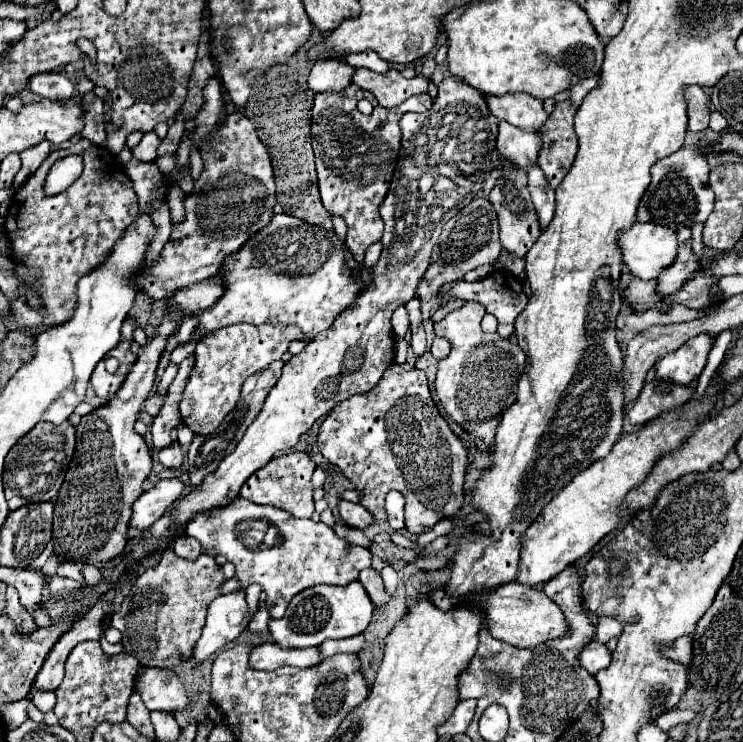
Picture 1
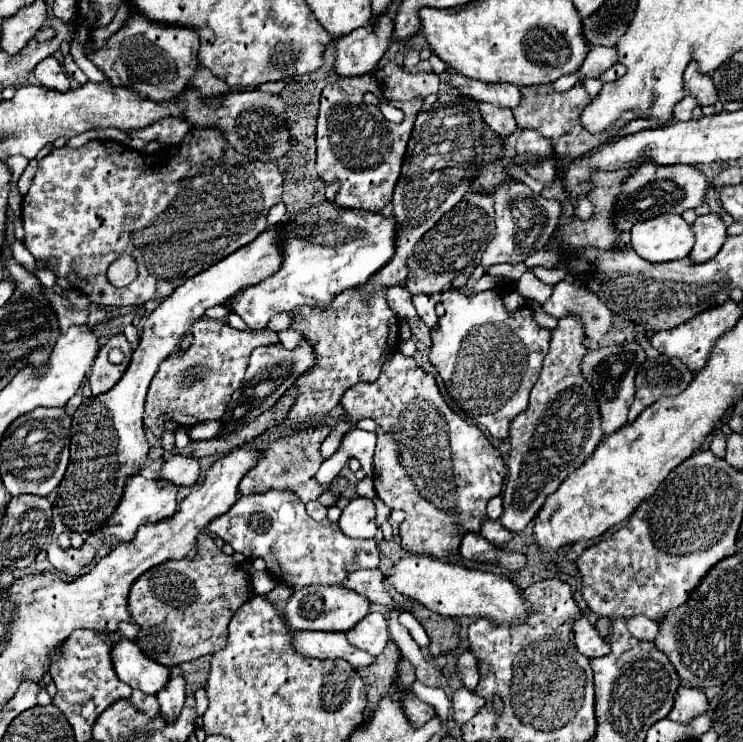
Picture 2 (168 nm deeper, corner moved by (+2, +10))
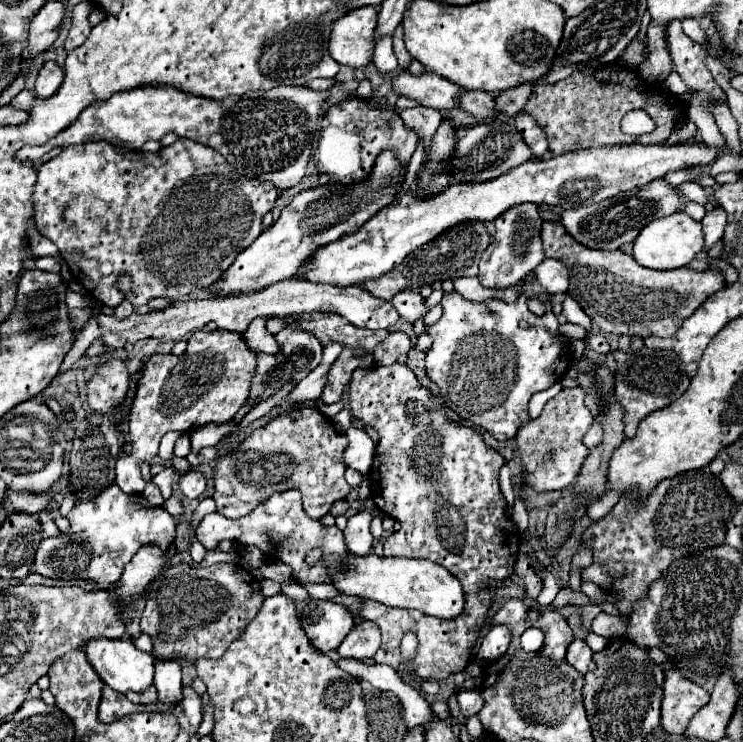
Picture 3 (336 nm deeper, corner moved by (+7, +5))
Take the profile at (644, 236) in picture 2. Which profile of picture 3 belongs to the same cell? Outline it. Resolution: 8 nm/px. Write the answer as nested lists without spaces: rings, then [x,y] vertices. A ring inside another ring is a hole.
[[[686,212],[670,214],[668,218],[660,218],[650,222],[634,240],[634,260],[644,268],[654,270],[674,270],[688,266],[698,252],[704,248],[704,232],[702,224],[692,220]]]

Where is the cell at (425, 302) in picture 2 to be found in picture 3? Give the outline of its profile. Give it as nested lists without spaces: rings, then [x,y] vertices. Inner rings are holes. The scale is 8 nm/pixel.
[[[412,288],[398,292],[390,302],[398,310],[398,314],[408,322],[416,322],[418,318],[422,318],[426,314],[424,298],[418,292],[414,292]]]

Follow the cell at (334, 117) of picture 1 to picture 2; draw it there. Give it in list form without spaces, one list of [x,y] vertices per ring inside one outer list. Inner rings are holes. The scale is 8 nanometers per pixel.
[[[371,75],[337,79],[323,89],[317,117],[317,173],[323,183],[339,185],[335,195],[335,203],[339,207],[377,213],[391,199],[411,135],[411,125],[415,121],[415,113],[423,105],[423,99],[415,97],[411,101],[397,103],[397,107],[405,113],[405,119],[401,123],[391,123],[381,115],[379,107],[363,103],[363,93],[367,91],[383,99],[379,83]]]

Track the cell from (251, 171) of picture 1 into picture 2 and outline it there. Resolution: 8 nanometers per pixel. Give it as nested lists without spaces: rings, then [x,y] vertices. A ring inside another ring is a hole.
[[[193,127],[185,139],[179,143],[179,145],[173,145],[173,147],[163,147],[159,149],[159,153],[155,155],[147,155],[147,153],[137,153],[129,147],[123,147],[121,143],[117,141],[89,141],[85,143],[83,147],[79,149],[73,149],[69,145],[63,145],[59,149],[53,149],[49,155],[45,155],[41,161],[39,161],[39,167],[37,167],[37,173],[35,173],[35,181],[31,183],[27,195],[23,197],[23,205],[21,205],[21,215],[23,215],[23,229],[25,229],[25,247],[29,249],[29,253],[37,259],[37,261],[45,261],[49,271],[55,273],[55,277],[59,279],[67,279],[77,291],[81,291],[83,295],[89,297],[89,301],[93,305],[113,305],[113,307],[119,307],[119,305],[143,305],[151,299],[161,299],[161,297],[167,297],[171,293],[171,289],[179,287],[183,281],[181,279],[187,279],[187,277],[193,277],[197,273],[201,273],[203,269],[211,267],[213,263],[221,261],[223,257],[235,253],[237,249],[245,247],[247,243],[251,243],[259,233],[263,233],[267,229],[267,213],[269,209],[281,201],[281,173],[277,169],[277,163],[275,161],[247,161],[245,155],[241,155],[239,159],[235,157],[239,155],[231,143],[223,137],[223,133],[217,129],[217,127],[207,127],[207,129],[197,129]],[[195,175],[209,175],[209,187],[213,185],[213,189],[221,189],[223,193],[227,191],[227,187],[235,189],[235,193],[229,193],[225,197],[219,197],[217,201],[207,201],[209,195],[215,195],[215,191],[203,187],[201,193],[195,191]],[[121,255],[129,255],[135,259],[137,263],[137,277],[133,283],[129,283],[127,287],[113,287],[107,279],[107,267],[119,259]]]

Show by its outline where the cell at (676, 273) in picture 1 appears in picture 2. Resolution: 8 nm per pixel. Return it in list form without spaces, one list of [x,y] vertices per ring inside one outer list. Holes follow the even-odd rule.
[[[703,215],[695,219],[693,233],[695,233],[695,245],[689,253],[689,259],[693,261],[693,265],[699,265],[715,257],[719,245],[723,245],[727,237],[727,227],[723,227],[723,221],[717,215]]]

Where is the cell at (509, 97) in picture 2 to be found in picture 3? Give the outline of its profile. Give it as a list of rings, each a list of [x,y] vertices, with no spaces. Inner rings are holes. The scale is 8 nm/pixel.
[[[402,72],[392,80],[392,88],[398,96],[412,98],[420,106],[434,110],[454,108],[458,104],[456,96],[460,94],[458,86],[454,86],[450,80],[444,80],[436,72],[422,72],[418,76]]]

